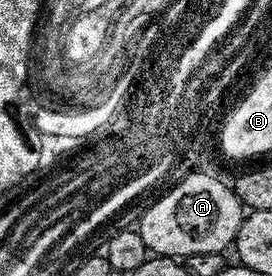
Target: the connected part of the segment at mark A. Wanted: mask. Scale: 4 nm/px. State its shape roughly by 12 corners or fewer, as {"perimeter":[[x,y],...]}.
{"perimeter":[[190,173],[139,219],[148,252],[226,252],[245,208]]}

